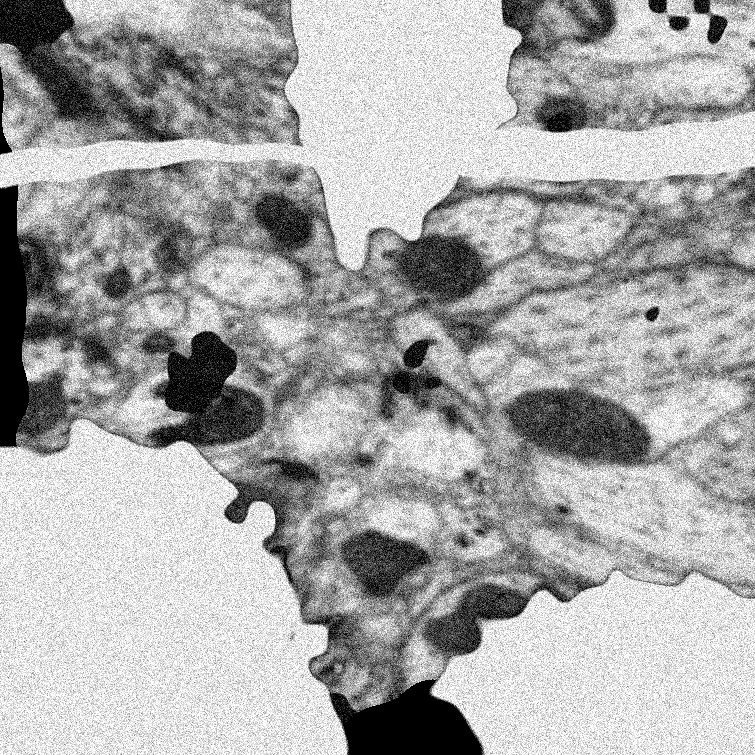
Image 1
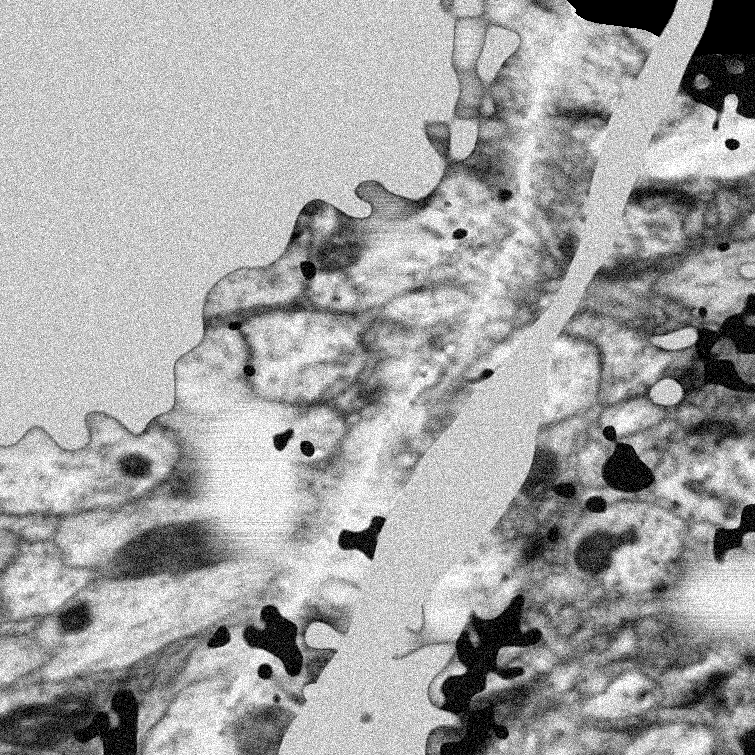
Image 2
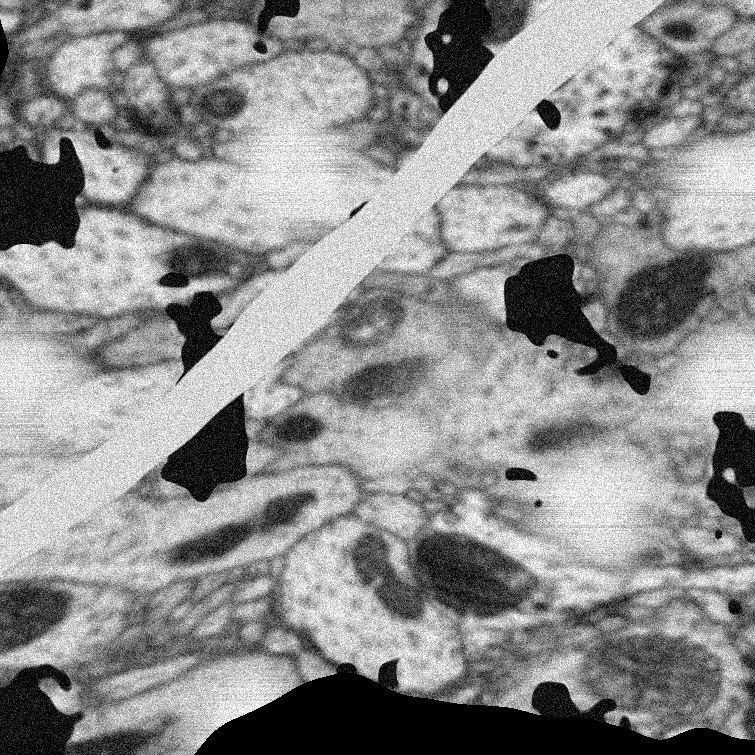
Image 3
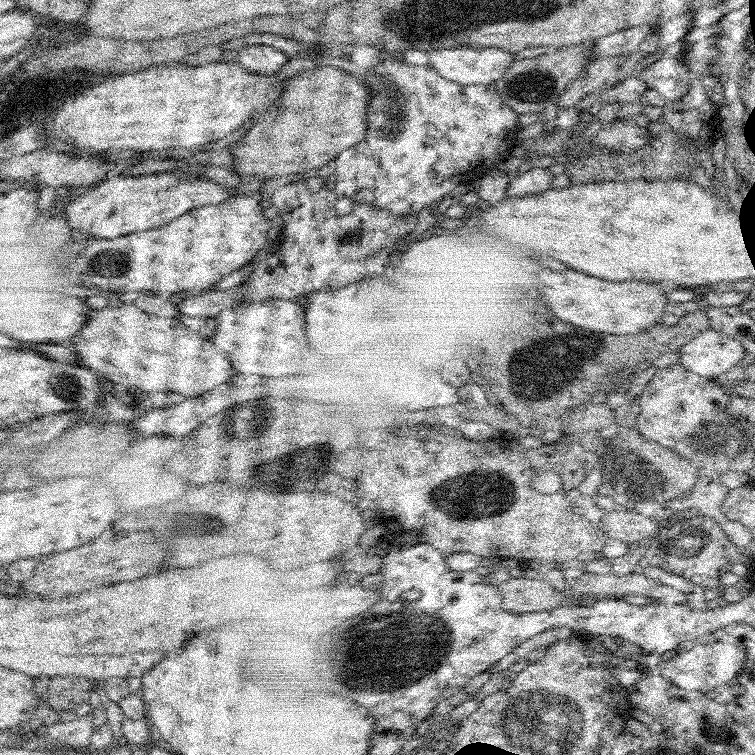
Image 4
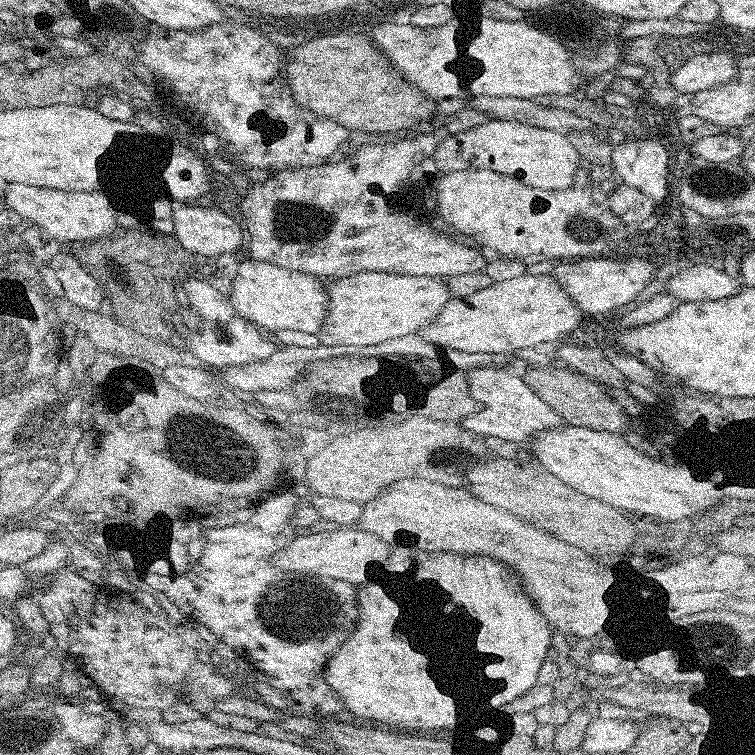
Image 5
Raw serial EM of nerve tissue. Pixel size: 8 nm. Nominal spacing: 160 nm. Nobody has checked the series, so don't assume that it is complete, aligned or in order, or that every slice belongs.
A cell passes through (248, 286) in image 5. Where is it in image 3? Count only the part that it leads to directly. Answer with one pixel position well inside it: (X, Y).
(476, 218)

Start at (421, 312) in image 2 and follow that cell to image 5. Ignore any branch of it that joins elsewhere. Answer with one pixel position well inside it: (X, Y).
(206, 232)

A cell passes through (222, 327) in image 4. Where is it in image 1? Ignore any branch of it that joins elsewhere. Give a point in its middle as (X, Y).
(581, 231)

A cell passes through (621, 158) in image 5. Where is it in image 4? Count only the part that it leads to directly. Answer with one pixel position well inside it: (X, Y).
(4, 220)

